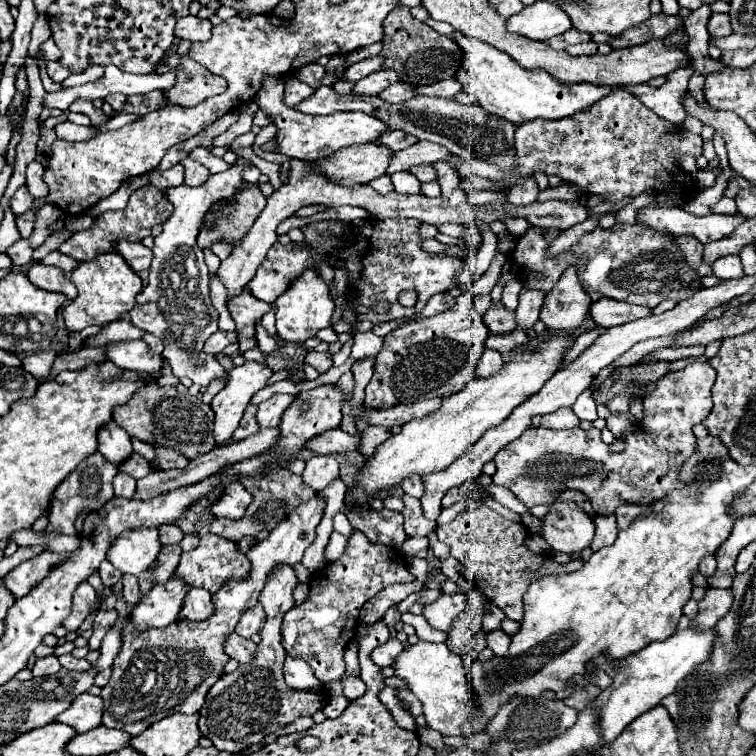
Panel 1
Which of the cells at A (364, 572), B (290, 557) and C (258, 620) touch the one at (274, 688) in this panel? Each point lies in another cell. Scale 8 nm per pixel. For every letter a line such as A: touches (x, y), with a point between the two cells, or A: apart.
A: touches (280, 629)
B: touches (270, 576)
C: touches (265, 615)

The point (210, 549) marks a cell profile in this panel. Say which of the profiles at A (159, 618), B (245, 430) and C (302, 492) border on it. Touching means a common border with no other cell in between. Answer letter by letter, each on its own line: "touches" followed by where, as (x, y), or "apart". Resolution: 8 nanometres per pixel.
A: touches (184, 579)
B: apart
C: touches (223, 537)

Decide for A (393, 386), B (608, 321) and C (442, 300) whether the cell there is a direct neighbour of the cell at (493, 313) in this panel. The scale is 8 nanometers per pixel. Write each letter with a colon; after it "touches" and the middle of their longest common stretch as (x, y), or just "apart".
A: touches (485, 324)
B: apart
C: apart

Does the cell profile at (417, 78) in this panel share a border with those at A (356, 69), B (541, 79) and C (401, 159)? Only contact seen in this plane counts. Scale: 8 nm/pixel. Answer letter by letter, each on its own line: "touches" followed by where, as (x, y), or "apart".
A: touches (384, 59)
B: touches (462, 55)
C: apart

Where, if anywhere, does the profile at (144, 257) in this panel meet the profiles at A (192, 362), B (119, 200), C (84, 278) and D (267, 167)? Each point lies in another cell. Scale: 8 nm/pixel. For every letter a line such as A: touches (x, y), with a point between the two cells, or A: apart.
A: touches (151, 260)
B: apart
C: touches (125, 261)
D: apart

